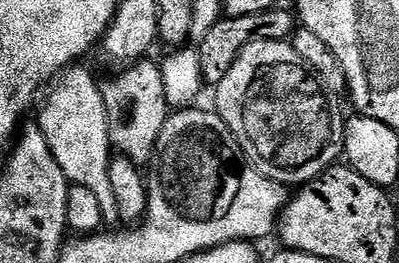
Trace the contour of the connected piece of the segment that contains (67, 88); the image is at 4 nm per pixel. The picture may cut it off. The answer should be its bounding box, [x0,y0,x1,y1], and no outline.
[37,69,120,226]

